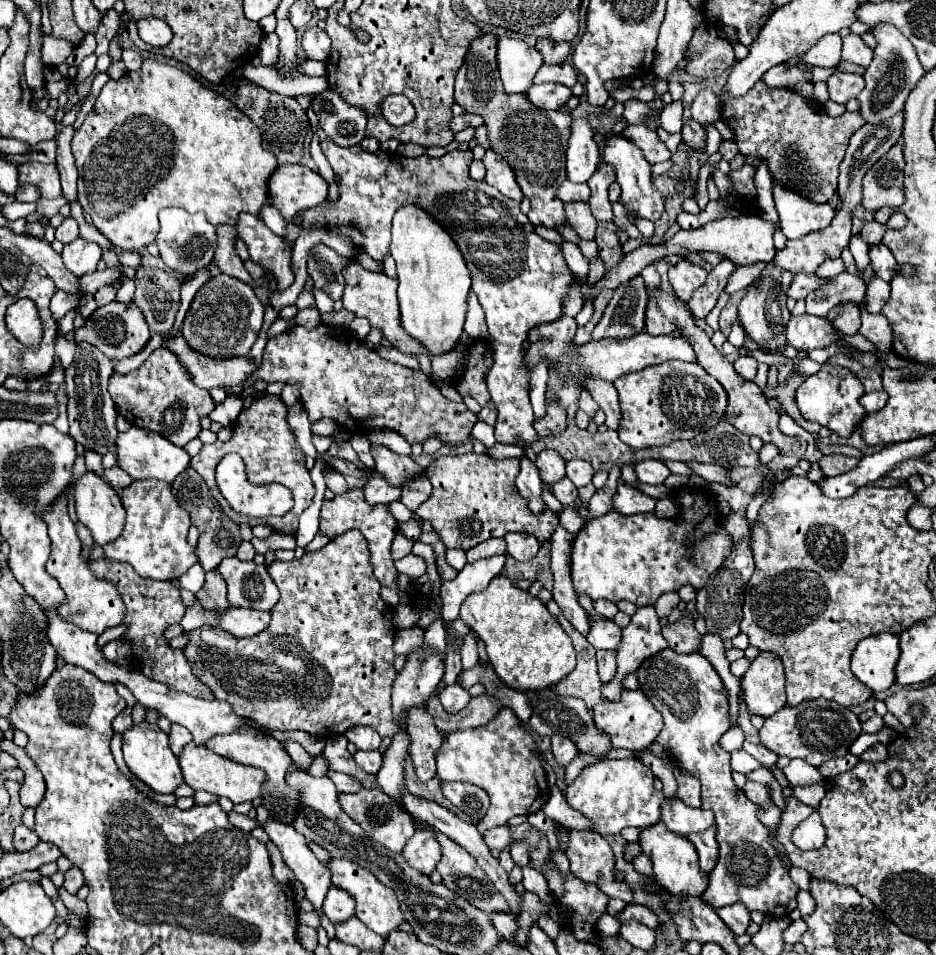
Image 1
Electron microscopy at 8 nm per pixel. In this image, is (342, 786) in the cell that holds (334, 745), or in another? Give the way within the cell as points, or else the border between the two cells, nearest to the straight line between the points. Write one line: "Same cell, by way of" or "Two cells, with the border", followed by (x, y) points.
Two cells, with the border (329, 771), (342, 772), (343, 774), (353, 776), (353, 778), (358, 778), (358, 781), (361, 781), (362, 787)

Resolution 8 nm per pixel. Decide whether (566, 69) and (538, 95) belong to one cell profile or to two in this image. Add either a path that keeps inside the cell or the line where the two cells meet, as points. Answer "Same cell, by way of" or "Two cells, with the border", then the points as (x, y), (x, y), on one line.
Two cells, with the border (534, 85), (544, 83), (555, 83), (562, 84), (563, 86), (567, 86), (567, 88), (571, 89)

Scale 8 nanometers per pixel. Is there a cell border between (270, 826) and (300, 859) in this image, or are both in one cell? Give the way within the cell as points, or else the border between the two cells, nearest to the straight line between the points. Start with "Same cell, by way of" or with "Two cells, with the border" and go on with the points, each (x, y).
Same cell, by way of (286, 839)

